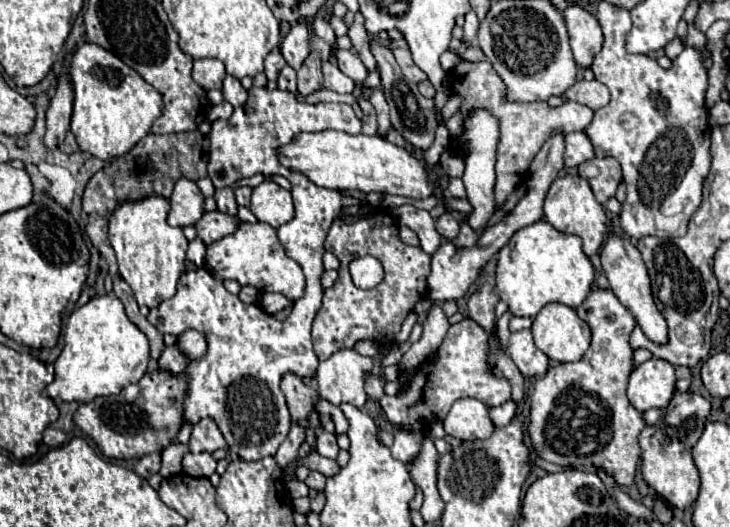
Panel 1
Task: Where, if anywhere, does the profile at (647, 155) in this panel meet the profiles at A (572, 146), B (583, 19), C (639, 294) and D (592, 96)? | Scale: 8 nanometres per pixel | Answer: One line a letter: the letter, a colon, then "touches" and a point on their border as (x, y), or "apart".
A: touches (590, 143)
B: touches (602, 34)
C: touches (626, 235)
D: touches (608, 90)

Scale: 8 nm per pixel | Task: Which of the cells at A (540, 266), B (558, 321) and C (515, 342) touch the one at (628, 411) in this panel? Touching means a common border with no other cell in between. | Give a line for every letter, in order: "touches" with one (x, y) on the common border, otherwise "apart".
A: touches (585, 298)
B: touches (590, 343)
C: touches (541, 375)

